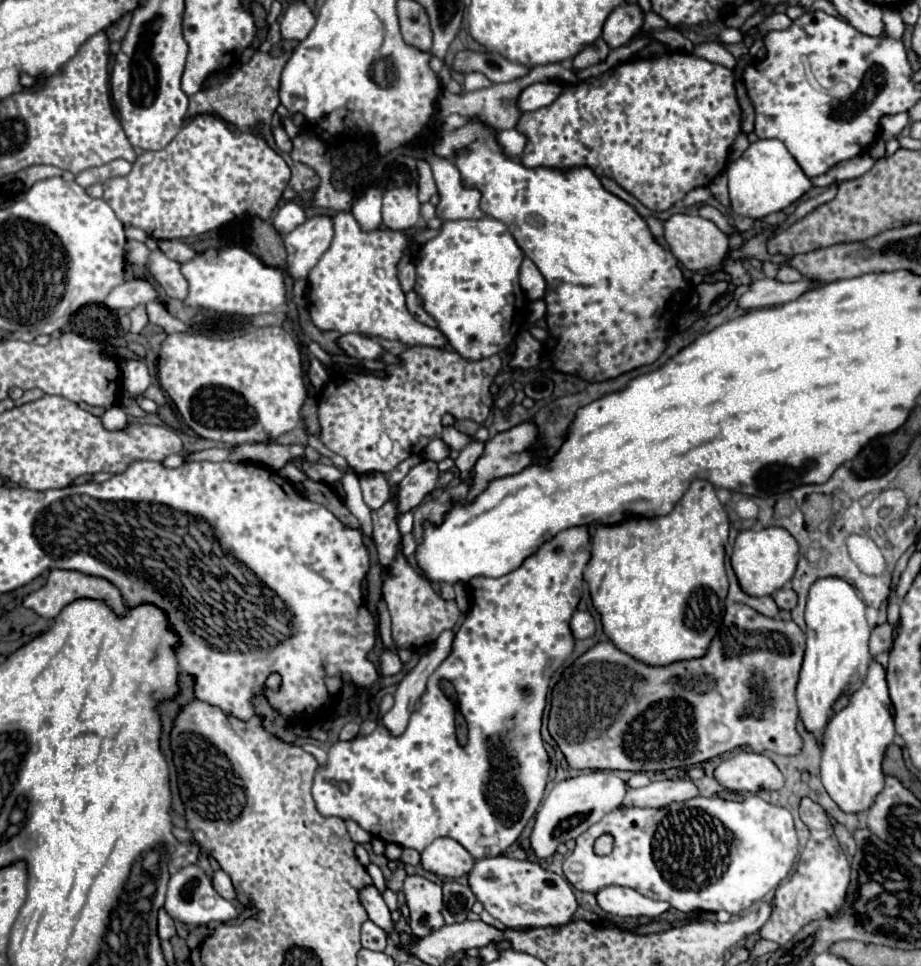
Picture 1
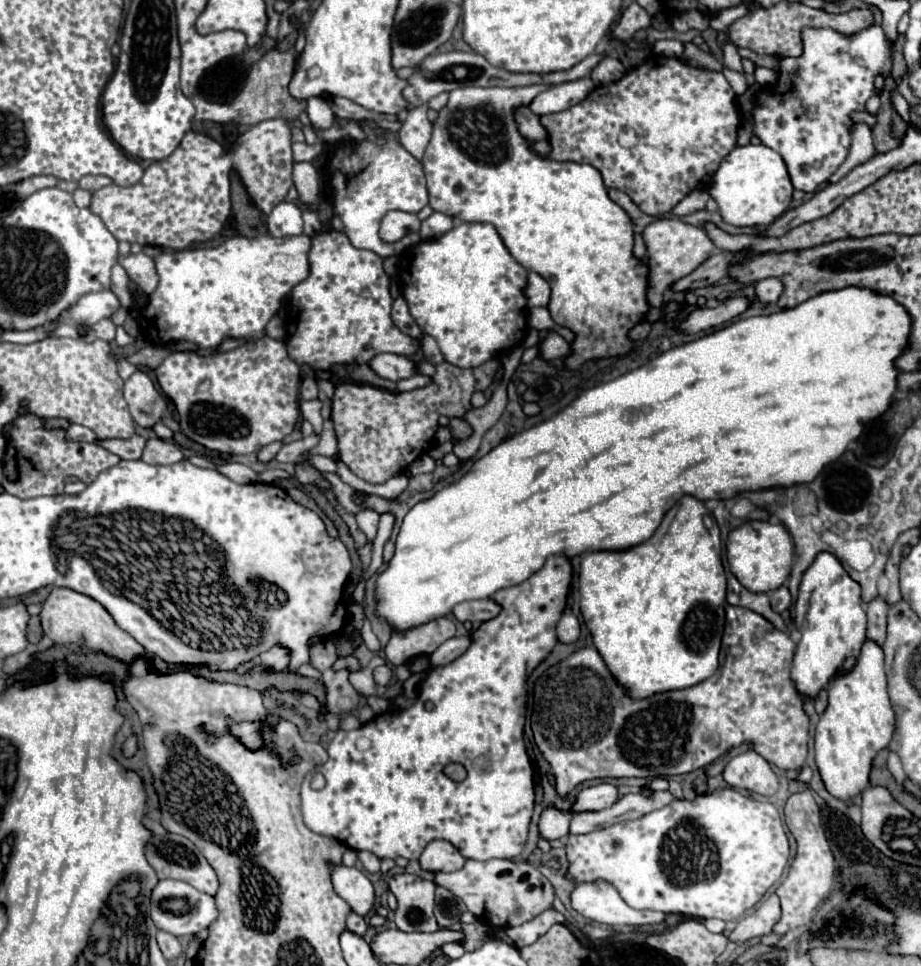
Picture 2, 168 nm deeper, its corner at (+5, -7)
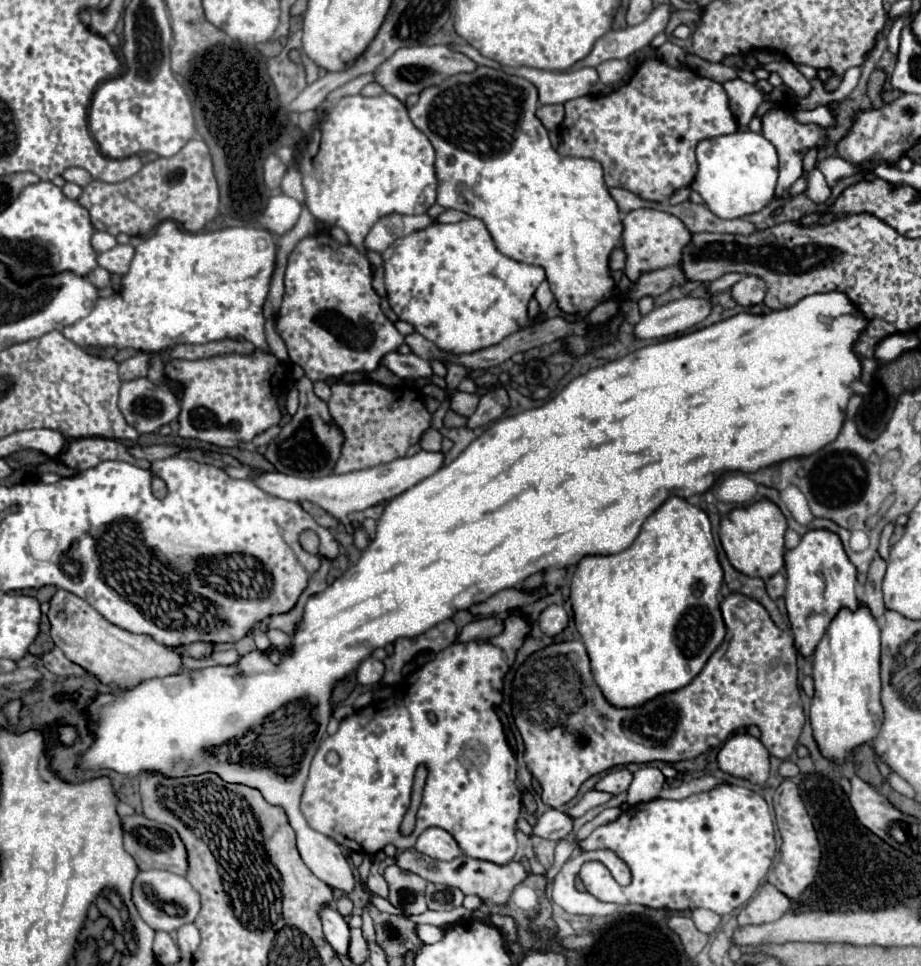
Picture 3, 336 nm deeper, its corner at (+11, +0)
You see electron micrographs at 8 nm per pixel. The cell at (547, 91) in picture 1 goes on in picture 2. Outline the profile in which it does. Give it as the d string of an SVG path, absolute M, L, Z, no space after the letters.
M589 77L569 81L569 83L561 83L561 85L551 85L547 91L539 93L533 99L529 109L535 111L537 115L549 115L549 113L565 111L567 107L581 103L591 93L593 87L595 85Z

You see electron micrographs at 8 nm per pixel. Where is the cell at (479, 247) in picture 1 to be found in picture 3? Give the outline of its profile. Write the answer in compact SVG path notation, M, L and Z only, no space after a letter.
M479 218L457 224L433 224L405 238L397 238L383 252L383 268L391 310L401 320L413 324L413 328L437 344L437 348L445 348L445 352L477 352L529 326L527 304L537 286L545 280L545 272L539 266L521 264L501 254Z

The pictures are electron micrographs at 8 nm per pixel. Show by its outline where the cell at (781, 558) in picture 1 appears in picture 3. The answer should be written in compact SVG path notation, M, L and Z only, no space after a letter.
M761 500L743 508L733 508L721 520L719 540L727 554L727 560L735 570L765 580L777 574L785 564L785 548L783 548L785 530L787 530L787 522L783 512L773 502Z

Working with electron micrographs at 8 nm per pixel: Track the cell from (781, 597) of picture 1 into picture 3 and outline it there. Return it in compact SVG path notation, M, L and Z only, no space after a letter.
M775 574L767 580L767 592L769 592L769 598L777 600L785 594L785 578L781 574Z

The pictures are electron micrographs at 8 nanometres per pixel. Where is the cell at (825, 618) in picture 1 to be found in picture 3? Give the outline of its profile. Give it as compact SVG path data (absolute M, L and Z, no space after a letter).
M809 530L801 538L799 546L785 554L785 568L785 604L795 638L795 650L797 654L807 658L813 654L813 648L817 648L817 640L821 640L821 636L825 634L829 620L833 620L833 616L837 616L841 608L859 606L859 600L855 596L857 570L849 562L839 536L829 530Z

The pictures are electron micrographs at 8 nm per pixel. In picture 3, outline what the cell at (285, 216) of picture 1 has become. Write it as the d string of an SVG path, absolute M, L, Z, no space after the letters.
M277 194L269 198L263 220L265 220L267 230L271 230L277 236L283 236L295 226L299 214L301 214L301 204L295 198Z

